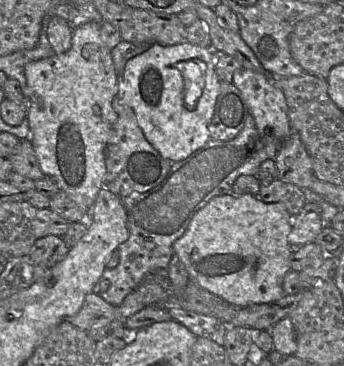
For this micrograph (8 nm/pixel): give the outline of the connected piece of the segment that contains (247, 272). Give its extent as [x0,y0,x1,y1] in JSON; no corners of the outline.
[173,194,291,306]

